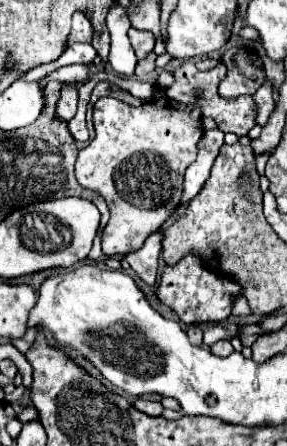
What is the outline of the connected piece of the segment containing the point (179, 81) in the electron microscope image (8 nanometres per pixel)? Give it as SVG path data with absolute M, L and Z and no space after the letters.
M183 62L173 74L175 74L175 84L167 88L167 96L177 100L177 102L181 102L181 104L187 104L189 108L199 108L201 114L213 118L223 132L235 132L237 136L245 136L257 124L255 122L255 118L257 118L257 104L255 104L253 96L223 98L219 94L219 82L227 74L227 68L225 68L223 62L219 62L213 70L207 70L207 72L197 70L193 62Z

